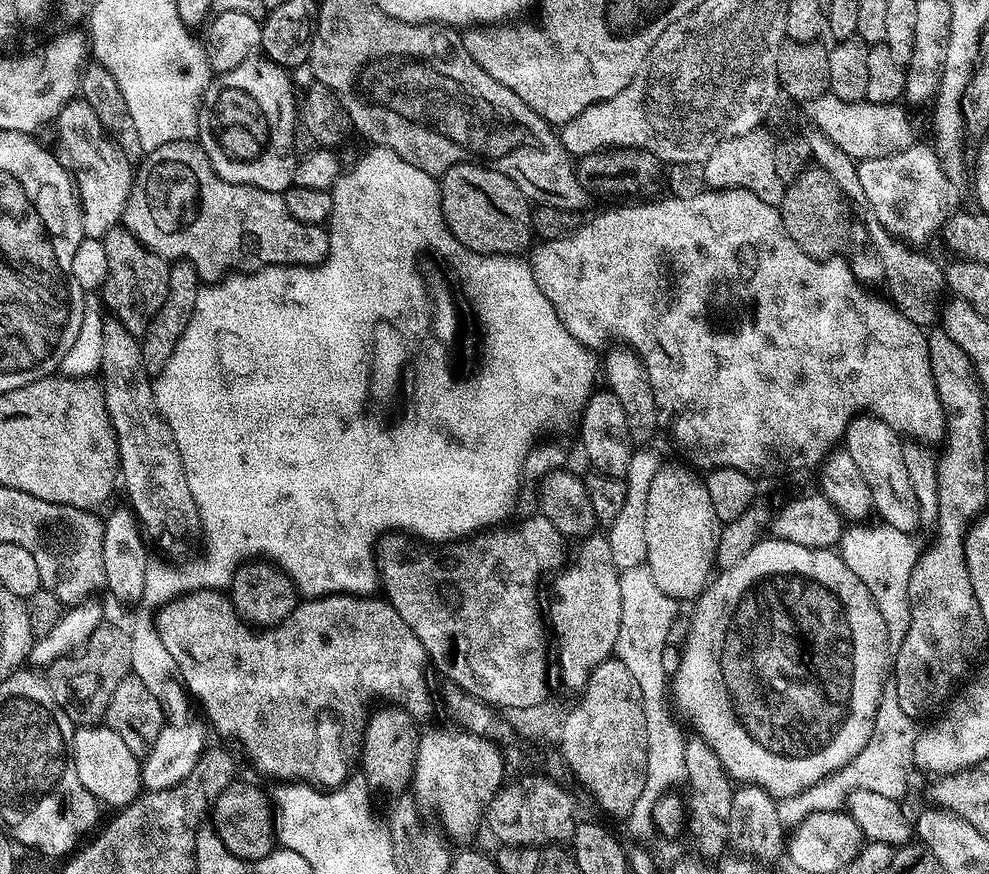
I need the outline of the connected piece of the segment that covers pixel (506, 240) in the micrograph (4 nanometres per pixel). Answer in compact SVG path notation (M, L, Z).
M461 162L450 166L439 181L444 221L462 246L487 256L520 256L529 251L534 240L533 205L506 174L479 162Z

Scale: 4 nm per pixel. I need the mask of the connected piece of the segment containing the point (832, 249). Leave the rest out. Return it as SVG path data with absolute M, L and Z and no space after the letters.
M809 166L785 187L778 211L786 234L790 234L794 242L798 242L803 252L810 254L816 260L830 260L839 257L850 240L854 217L848 213L847 203L849 204L849 201L831 178L827 167Z

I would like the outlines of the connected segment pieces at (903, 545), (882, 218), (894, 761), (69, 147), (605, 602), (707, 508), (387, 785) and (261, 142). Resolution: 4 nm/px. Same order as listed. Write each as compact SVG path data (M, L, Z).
M856 522L845 527L840 536L838 551L841 558L862 578L862 586L870 590L870 598L874 598L874 606L878 606L878 614L882 614L882 622L886 622L886 638L889 649L902 646L906 638L906 630L910 630L910 574L916 564L918 547L913 537L902 530L894 530L894 526L883 522Z
M914 142L909 148L904 148L889 156L859 161L855 168L856 178L854 177L854 180L858 185L859 195L864 195L865 202L872 207L872 212L876 215L874 216L875 223L884 227L889 235L909 246L922 246L920 244L926 243L935 232L937 235L948 223L949 216L953 215L957 207L955 206L956 190L952 186L953 179L944 173L936 149L931 143Z
M885 683L884 693L878 706L878 714L874 718L874 730L870 734L870 742L858 750L858 754L846 766L842 766L832 776L820 780L805 792L797 796L787 797L778 807L778 818L785 829L791 830L811 812L838 812L847 805L848 798L856 792L869 791L870 794L882 794L882 798L903 801L908 792L908 775L914 772L914 742L918 735L918 724L910 718L910 714L902 711L898 706L898 694L895 683Z
M83 98L71 100L54 121L56 128L56 160L70 173L74 181L74 191L78 197L85 237L89 241L103 241L107 232L121 223L128 195L132 193L134 179L133 161L118 150L118 146L104 133L94 106Z
M603 543L582 553L576 567L570 568L557 577L550 624L560 642L560 672L565 682L583 686L588 683L593 670L613 655L616 647L622 616L620 577L608 559L608 549Z
M661 463L650 482L646 498L645 563L664 594L678 602L690 602L697 599L709 583L708 574L714 568L722 522L714 512L703 479L691 467L680 464Z
M386 706L368 719L364 742L358 757L359 767L364 767L362 779L369 789L380 792L400 792L413 783L416 774L416 755L420 736L412 725L413 713L398 706Z
M257 54L246 58L242 66L234 66L234 70L219 73L204 91L196 121L198 143L204 149L206 158L210 158L216 173L226 182L258 186L262 190L281 194L292 187L298 159L298 96L296 98L292 93L292 80L288 76L291 75L282 66L263 54Z

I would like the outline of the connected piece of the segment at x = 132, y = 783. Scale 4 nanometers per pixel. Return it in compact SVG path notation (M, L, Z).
M80 726L72 743L74 766L78 770L78 779L82 786L94 794L101 805L113 804L119 810L131 804L142 792L142 760L130 754L126 742L106 726Z

